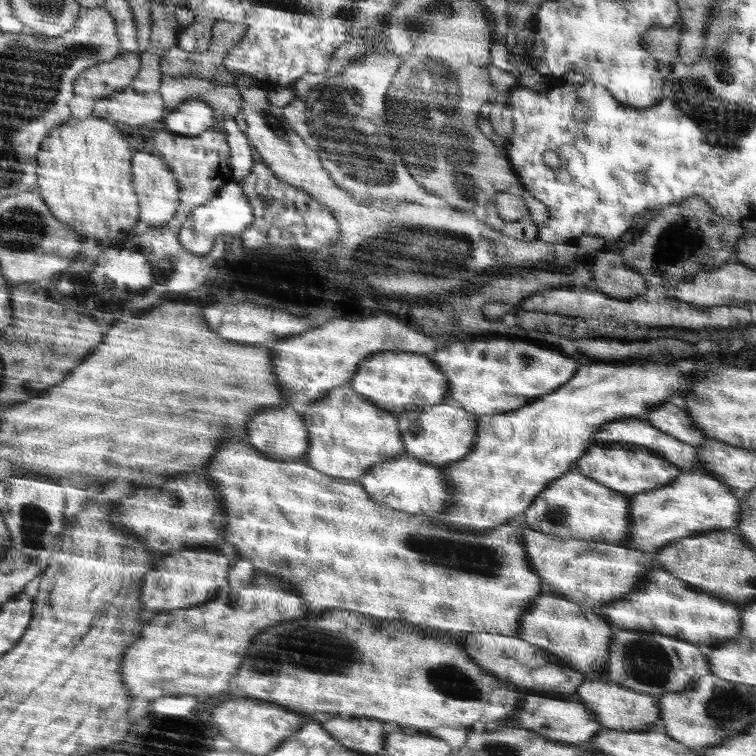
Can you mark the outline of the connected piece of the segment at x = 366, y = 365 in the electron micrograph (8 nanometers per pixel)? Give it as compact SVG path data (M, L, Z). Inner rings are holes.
M388 351L368 357L348 383L376 406L398 415L414 407L441 403L443 398L450 396L450 378L443 374L439 365L422 354L404 351Z

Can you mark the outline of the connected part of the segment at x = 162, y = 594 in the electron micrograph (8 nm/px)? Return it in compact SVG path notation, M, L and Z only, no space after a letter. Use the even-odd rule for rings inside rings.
M199 548L171 551L165 553L156 564L158 568L152 570L152 574L148 574L148 582L144 582L144 606L148 606L150 618L162 614L164 610L188 609L208 602L216 596L216 590L220 586L226 587L229 583L226 582L226 576L229 576L230 560L220 552L208 552Z

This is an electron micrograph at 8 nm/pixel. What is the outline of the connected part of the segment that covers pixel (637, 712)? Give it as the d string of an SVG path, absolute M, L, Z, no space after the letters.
M610 680L584 681L574 690L578 700L589 708L602 727L617 731L645 731L652 729L662 718L662 703L654 695L640 694L631 687L611 684Z

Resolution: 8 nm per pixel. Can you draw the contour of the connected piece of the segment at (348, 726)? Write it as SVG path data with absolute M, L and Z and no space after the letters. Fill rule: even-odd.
M332 718L322 725L340 743L364 755L375 755L386 746L388 733L374 718Z

